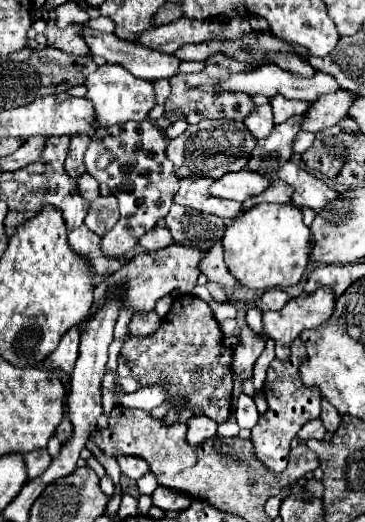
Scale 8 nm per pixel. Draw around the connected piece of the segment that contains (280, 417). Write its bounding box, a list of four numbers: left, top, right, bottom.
[252,339,320,471]

